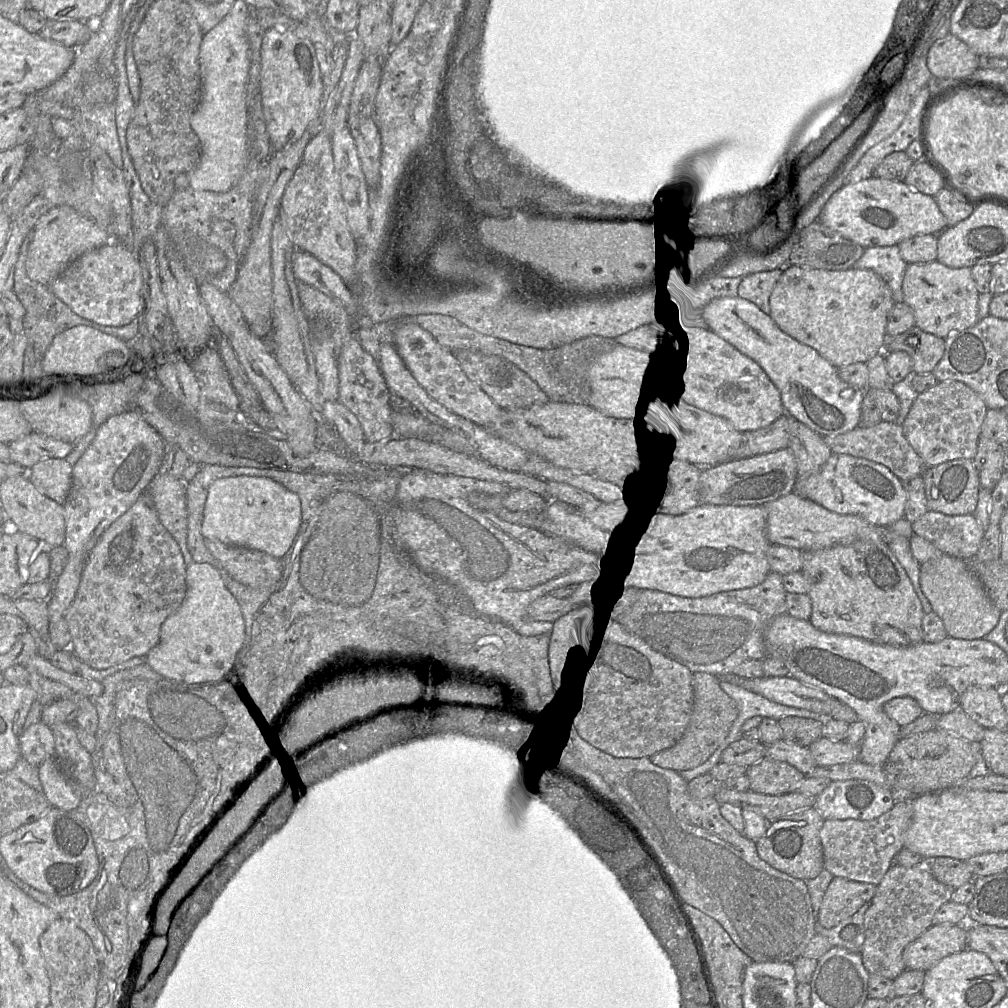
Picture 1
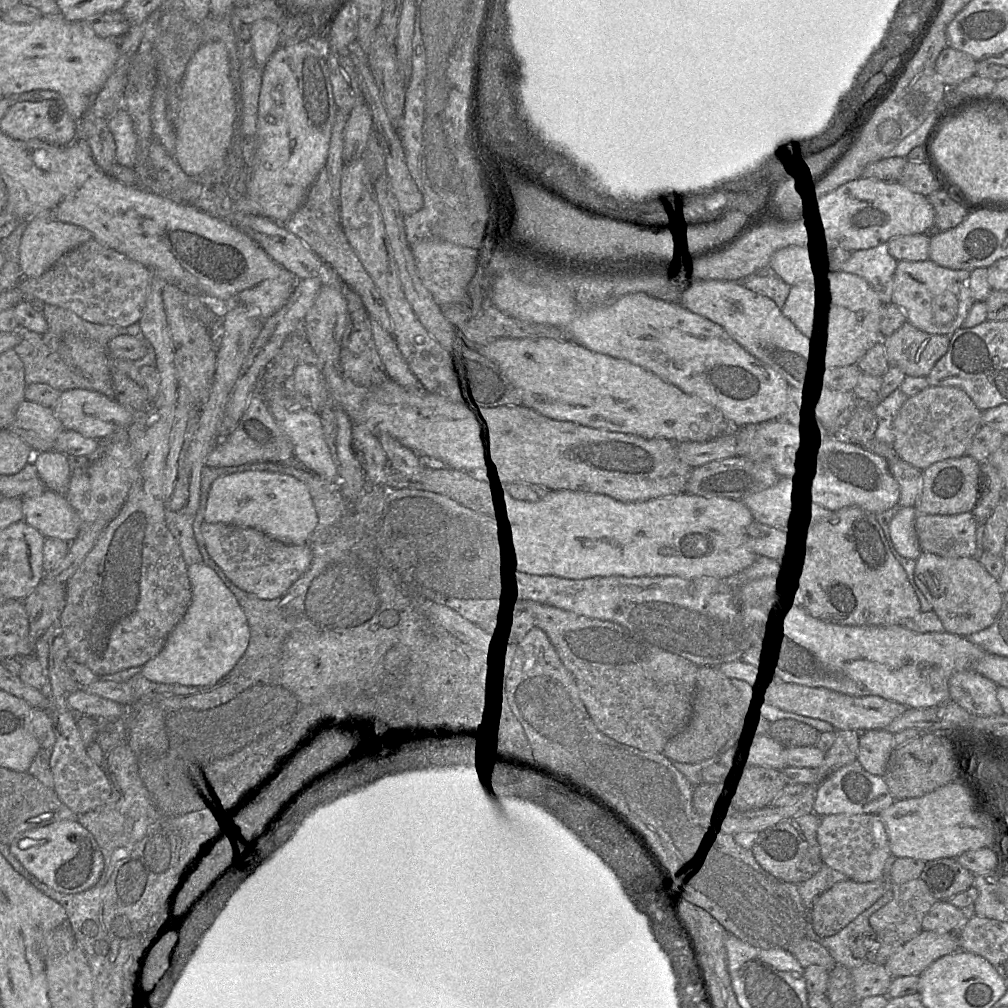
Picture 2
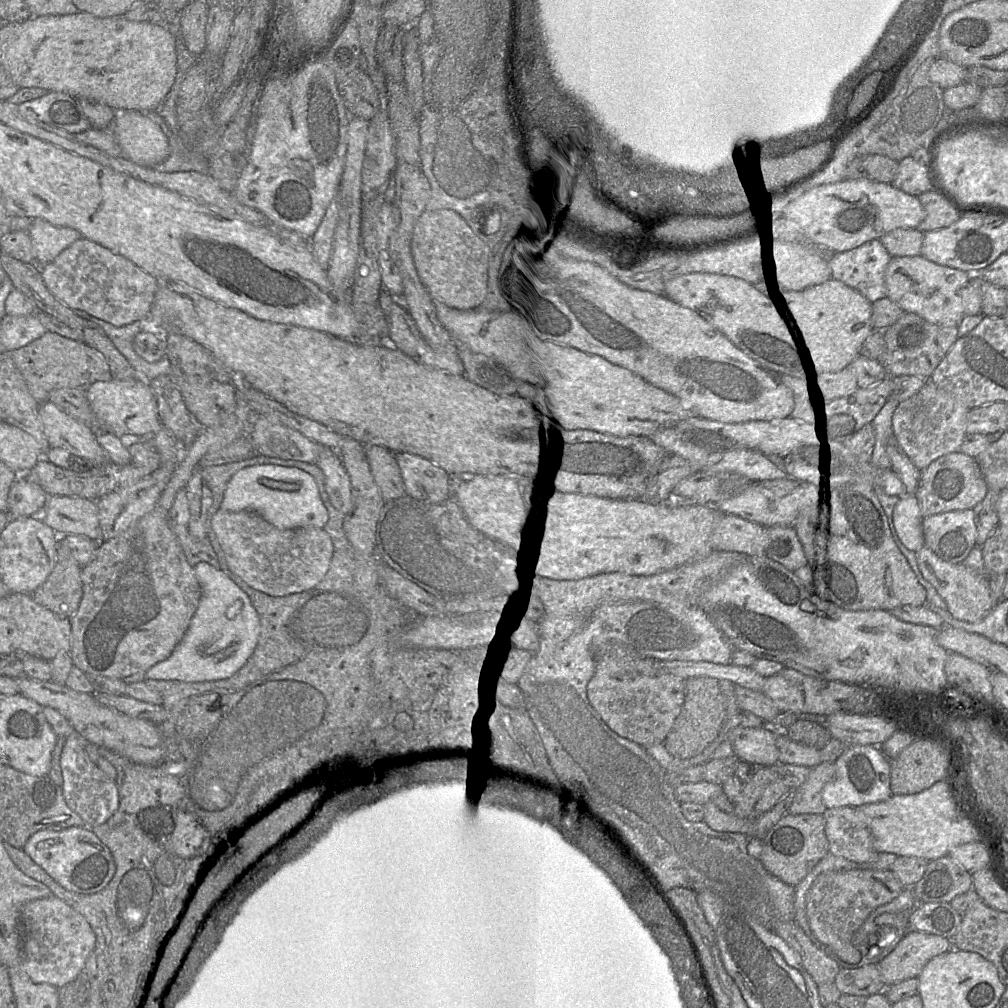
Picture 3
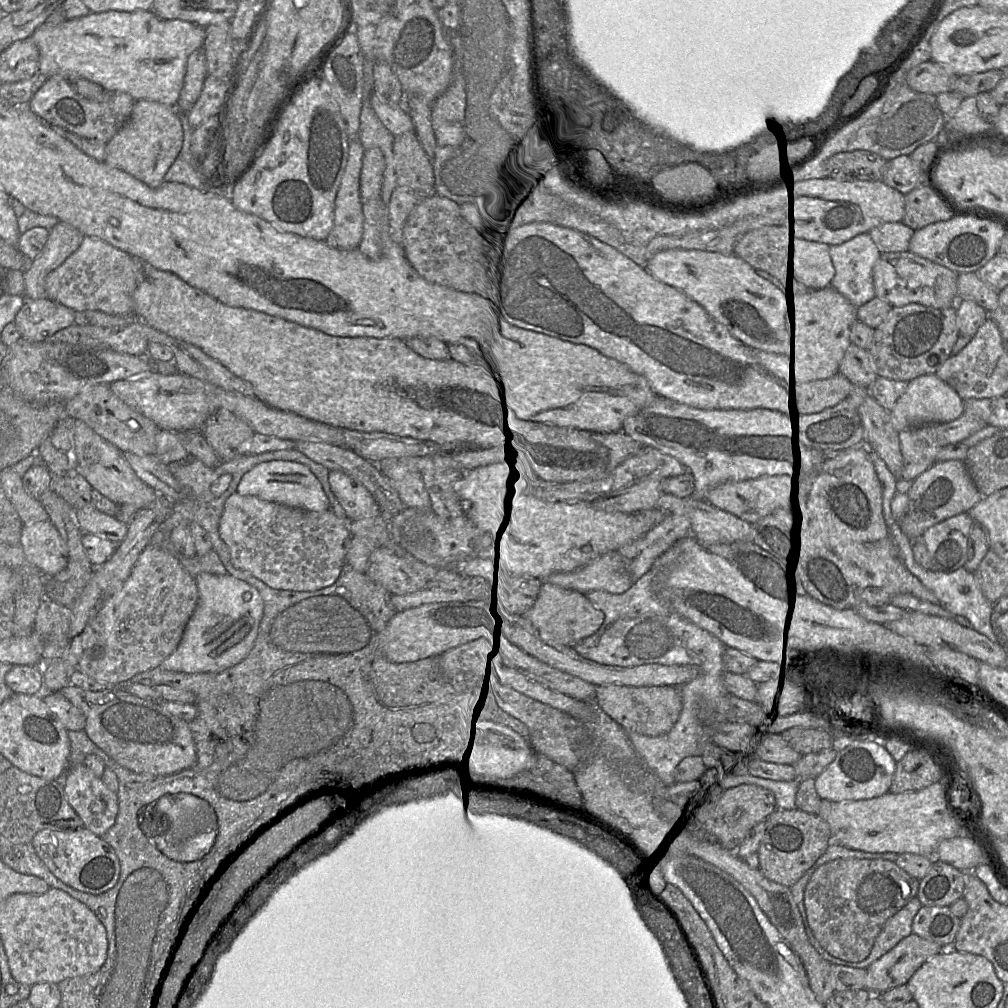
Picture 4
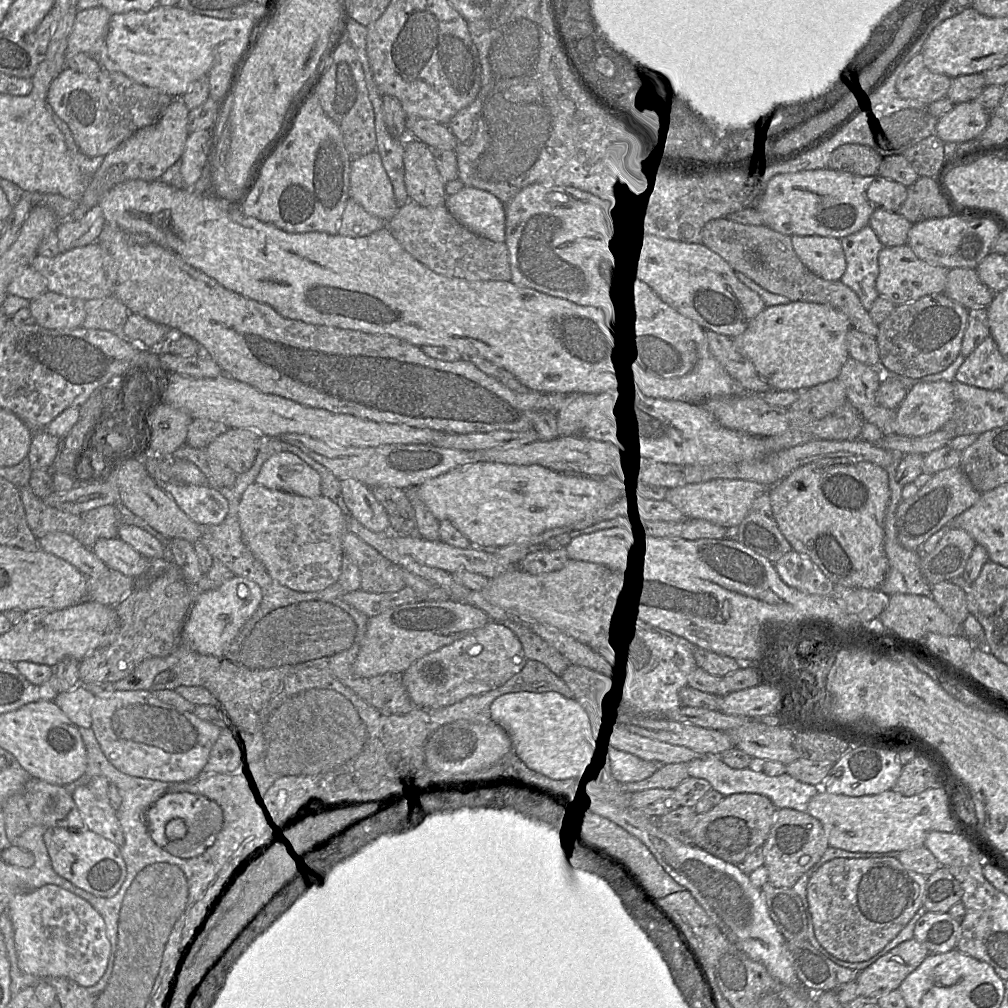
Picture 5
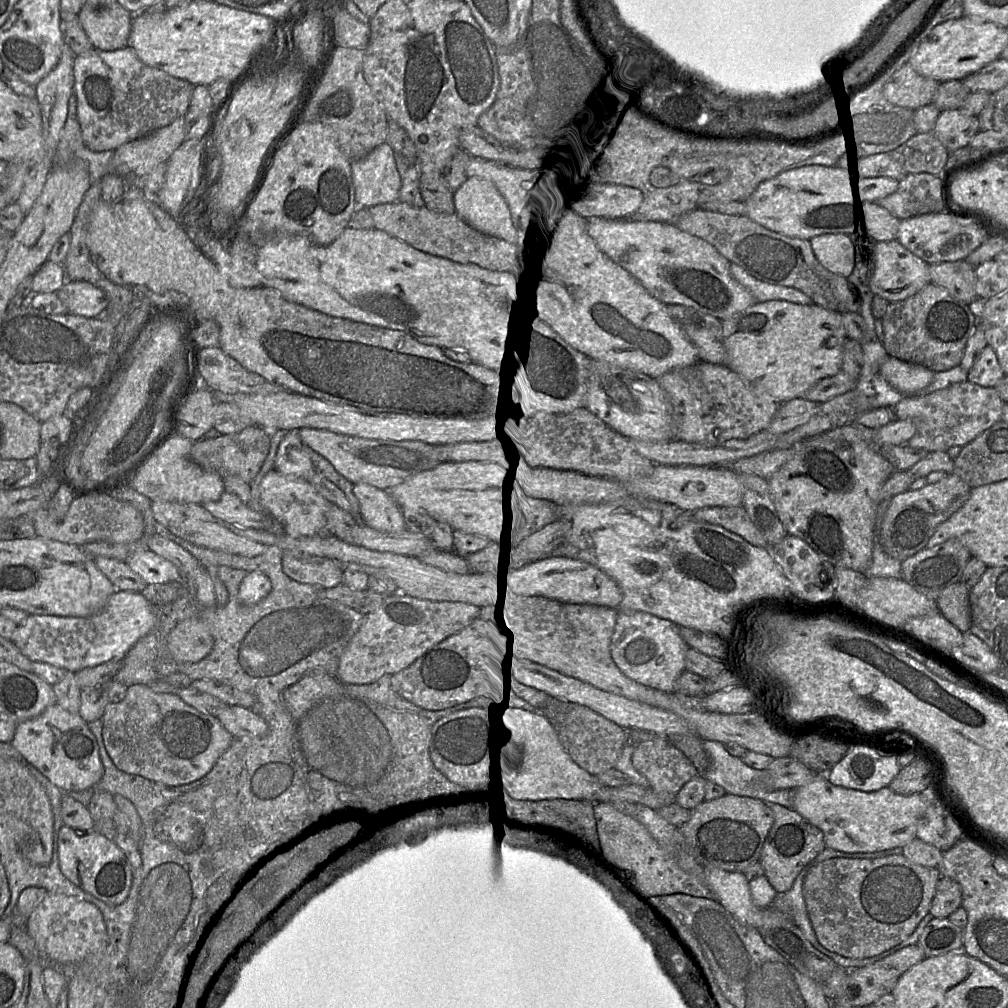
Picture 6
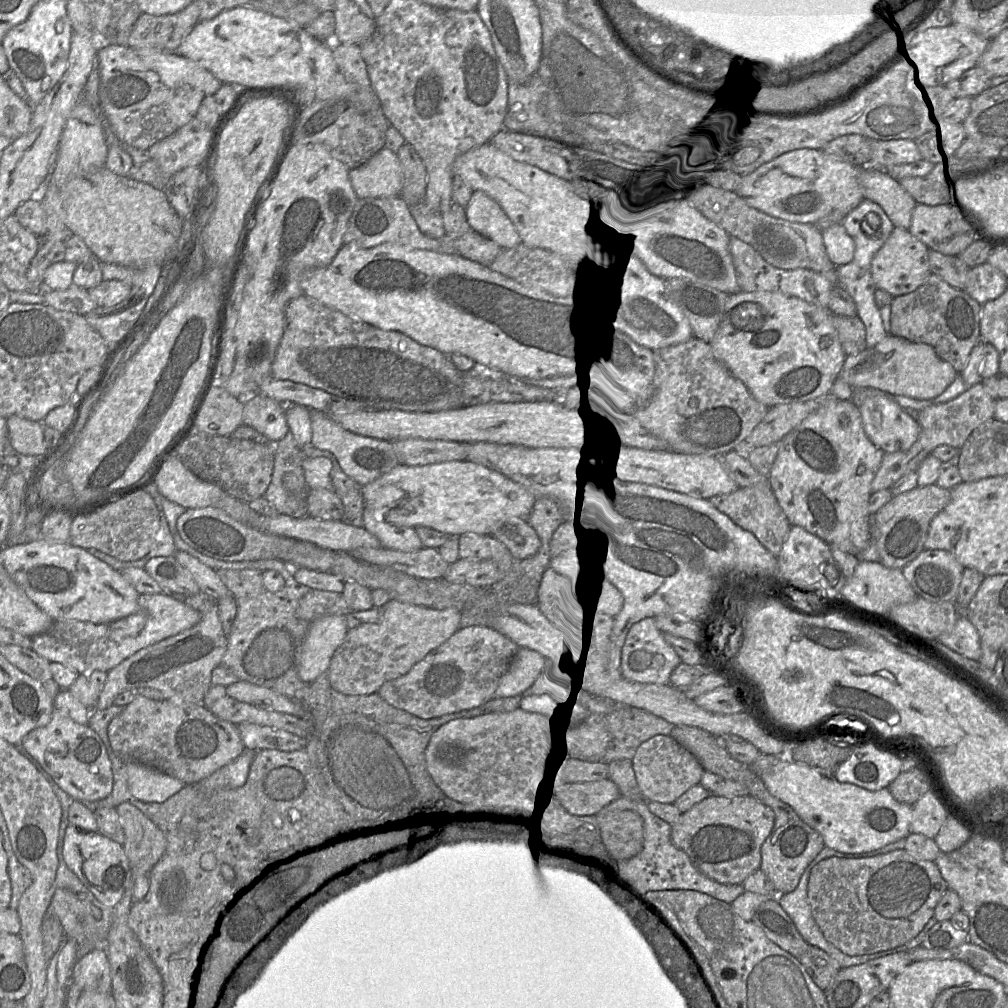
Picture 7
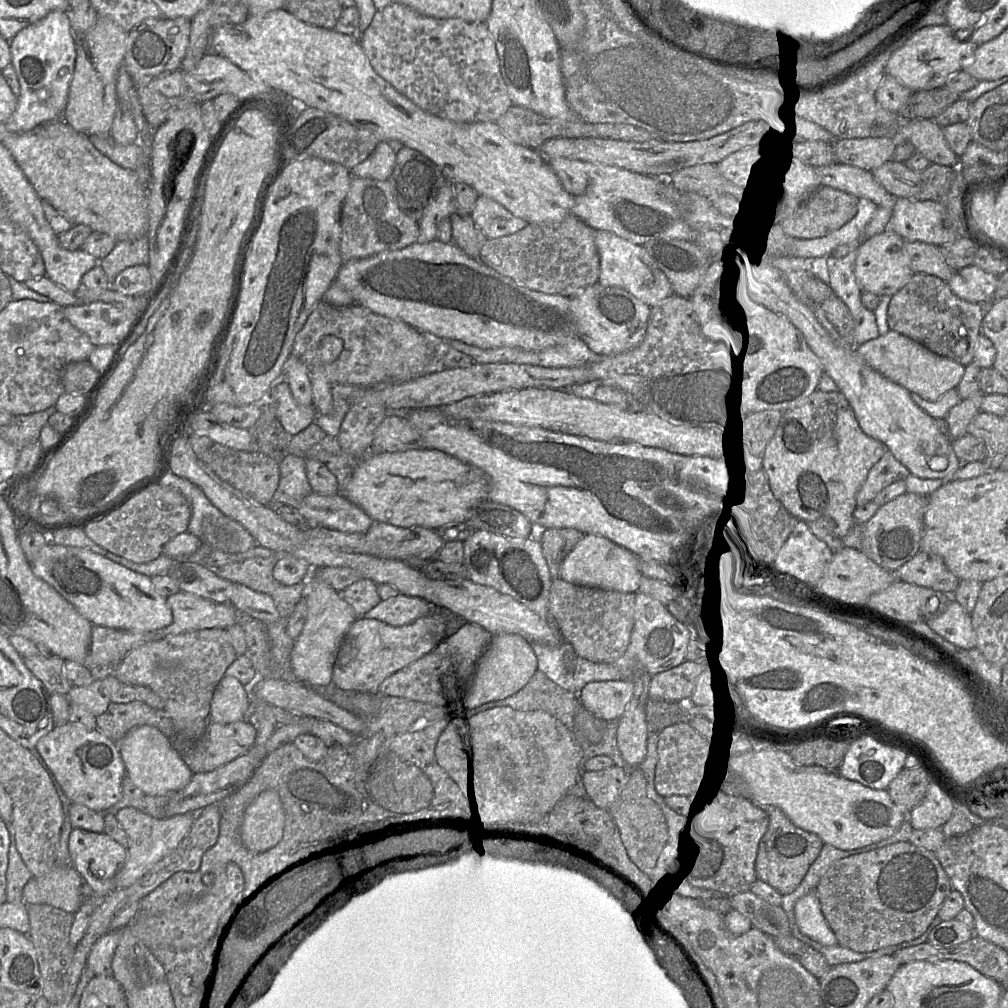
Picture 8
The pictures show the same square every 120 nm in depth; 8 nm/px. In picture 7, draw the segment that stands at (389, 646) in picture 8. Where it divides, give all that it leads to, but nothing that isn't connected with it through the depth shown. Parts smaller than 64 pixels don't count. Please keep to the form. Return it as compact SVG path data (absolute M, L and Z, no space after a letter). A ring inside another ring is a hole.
M392 595L391 600L382 607L378 621L358 623L348 630L344 641L335 651L327 671L332 687L347 695L378 693L385 682L406 674L417 662L449 639L460 628L461 615L462 612L454 608L437 609L413 604L400 601Z

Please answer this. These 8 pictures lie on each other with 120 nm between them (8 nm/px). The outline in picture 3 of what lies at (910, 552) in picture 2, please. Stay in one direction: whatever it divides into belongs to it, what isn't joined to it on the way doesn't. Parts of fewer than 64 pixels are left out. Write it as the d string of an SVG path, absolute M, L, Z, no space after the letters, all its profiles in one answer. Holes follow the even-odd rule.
M902 496L893 510L893 525L903 545L915 553L925 545L922 519L915 496Z

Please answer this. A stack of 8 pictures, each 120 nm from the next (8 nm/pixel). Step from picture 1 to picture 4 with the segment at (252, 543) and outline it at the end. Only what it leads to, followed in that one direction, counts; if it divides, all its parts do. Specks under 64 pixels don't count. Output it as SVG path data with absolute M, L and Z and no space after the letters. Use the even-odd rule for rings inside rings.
M270 461L253 467L241 478L236 493L310 512L329 509L328 497L321 483L307 467L295 462Z

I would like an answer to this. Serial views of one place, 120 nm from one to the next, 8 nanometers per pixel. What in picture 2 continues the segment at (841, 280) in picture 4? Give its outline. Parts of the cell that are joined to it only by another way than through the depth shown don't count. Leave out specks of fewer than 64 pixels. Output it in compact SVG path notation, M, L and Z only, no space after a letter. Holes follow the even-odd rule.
M885 242L869 249L853 251L845 265L845 271L866 280L885 305L892 303L897 263L889 253L888 242Z

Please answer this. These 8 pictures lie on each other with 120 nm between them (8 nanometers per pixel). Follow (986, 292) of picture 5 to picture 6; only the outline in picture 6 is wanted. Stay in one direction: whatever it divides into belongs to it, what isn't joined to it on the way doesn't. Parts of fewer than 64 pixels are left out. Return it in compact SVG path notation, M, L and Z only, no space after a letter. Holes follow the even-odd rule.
M957 260L932 264L929 271L931 282L945 288L956 299L968 305L976 305L975 266L965 260Z

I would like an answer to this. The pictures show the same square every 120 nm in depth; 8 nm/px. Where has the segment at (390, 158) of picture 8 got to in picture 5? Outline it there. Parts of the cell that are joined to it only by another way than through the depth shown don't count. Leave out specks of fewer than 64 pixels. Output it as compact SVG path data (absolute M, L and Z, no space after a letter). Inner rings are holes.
M378 151L352 160L349 178L350 197L368 213L389 222L398 205Z

